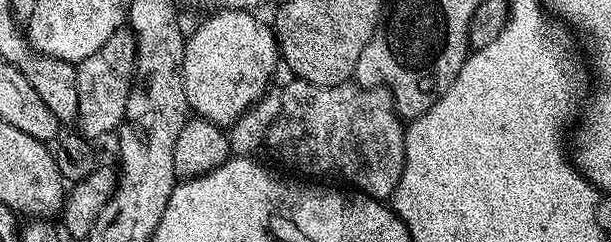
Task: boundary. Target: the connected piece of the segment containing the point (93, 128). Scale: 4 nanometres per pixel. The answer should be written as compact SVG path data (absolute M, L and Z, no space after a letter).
M124 26L115 31L97 50L97 54L89 54L75 69L77 94L79 95L79 114L77 117L78 131L88 138L107 136L116 131L123 122L125 106L129 102L131 81L135 79L135 59L137 46L135 33L130 27Z

